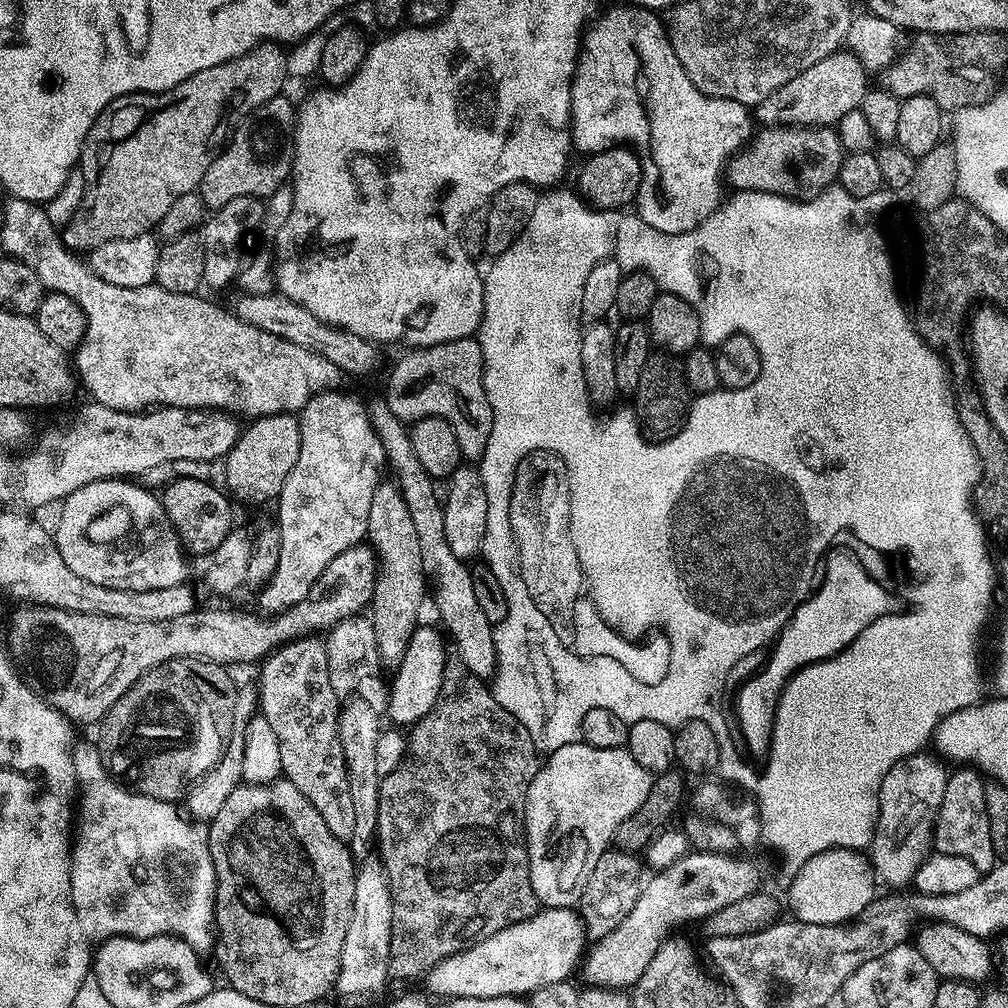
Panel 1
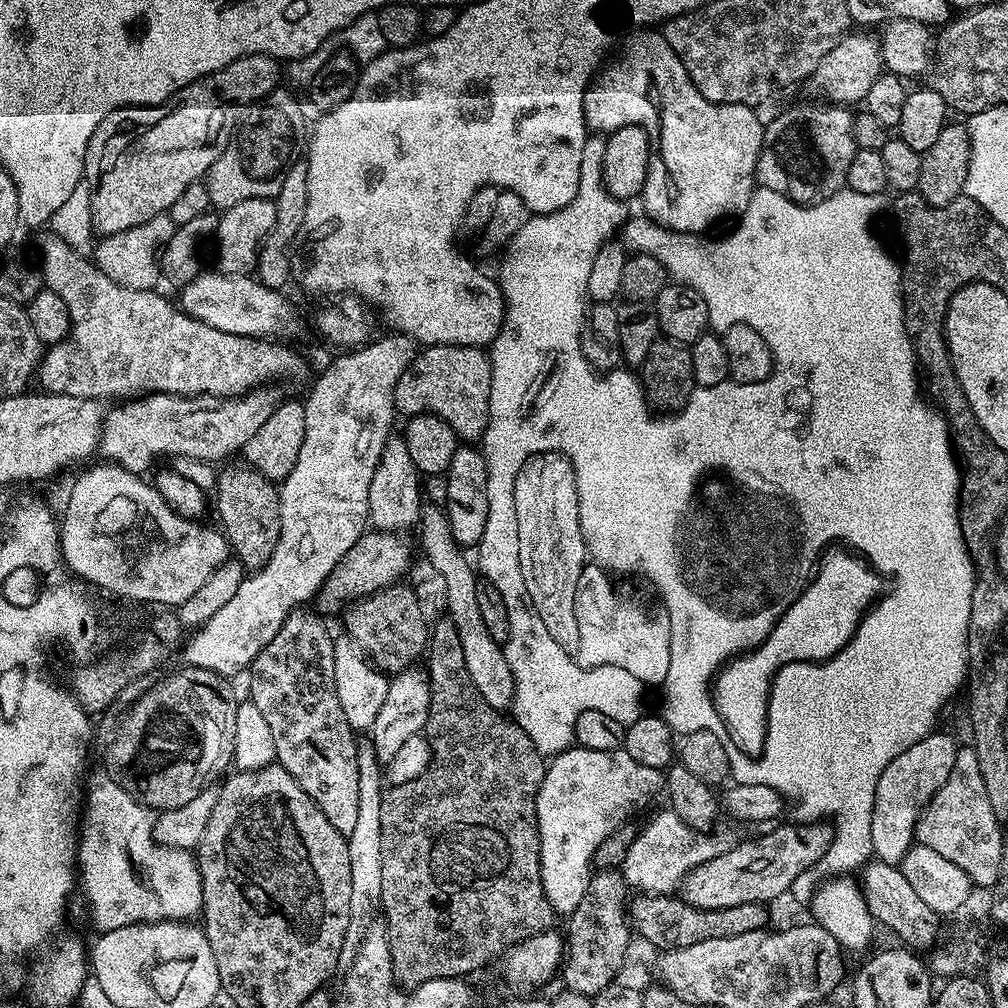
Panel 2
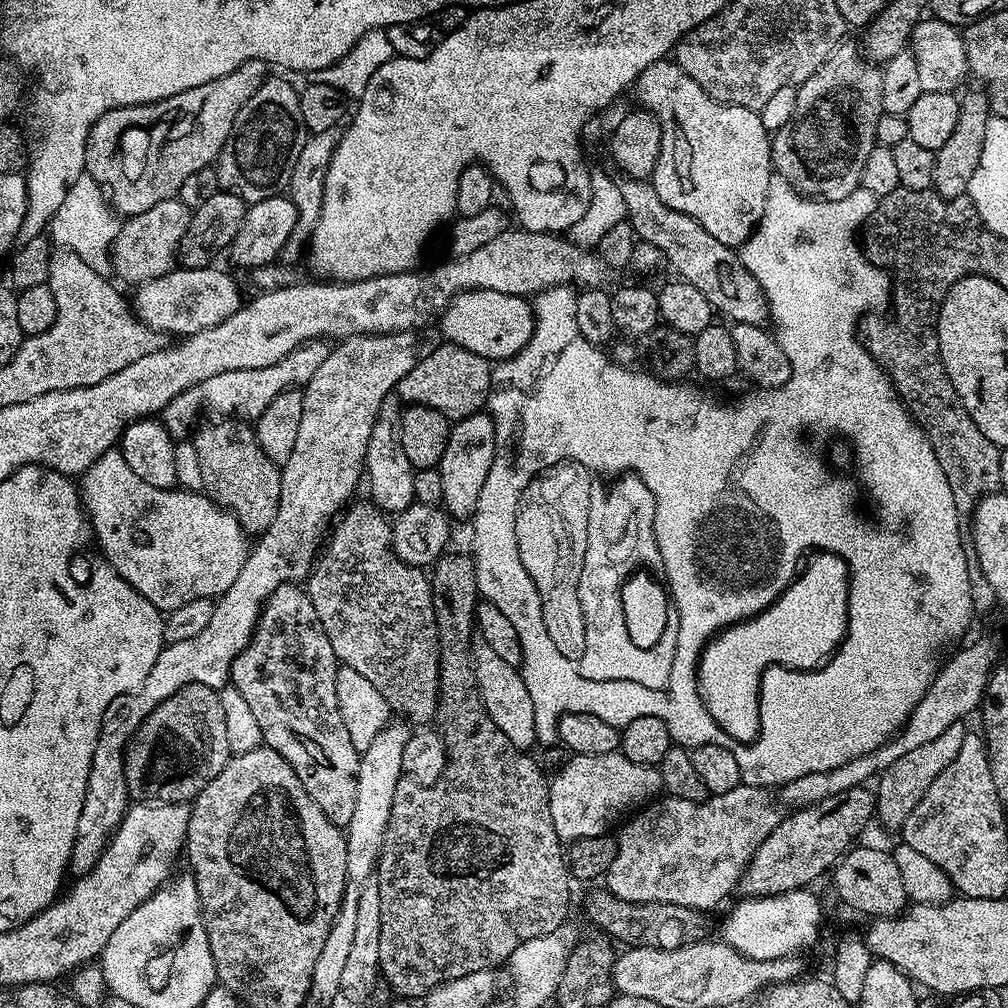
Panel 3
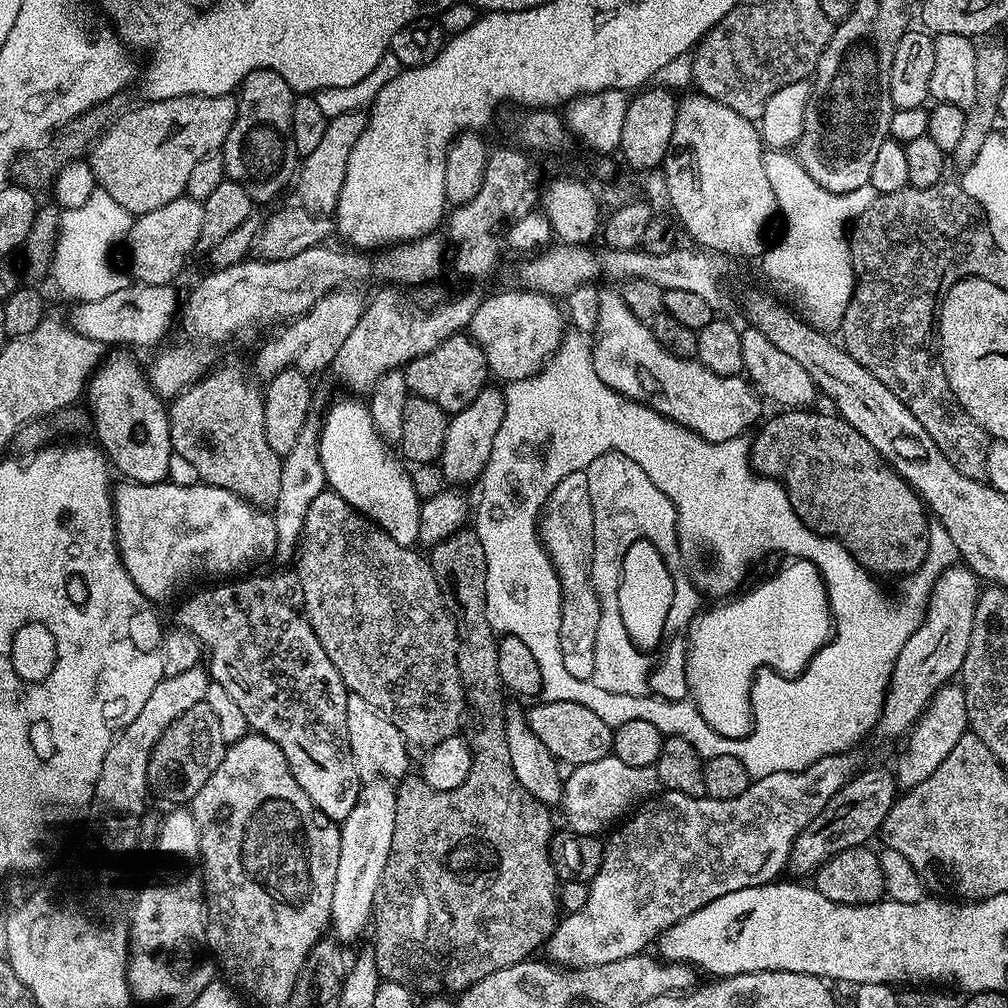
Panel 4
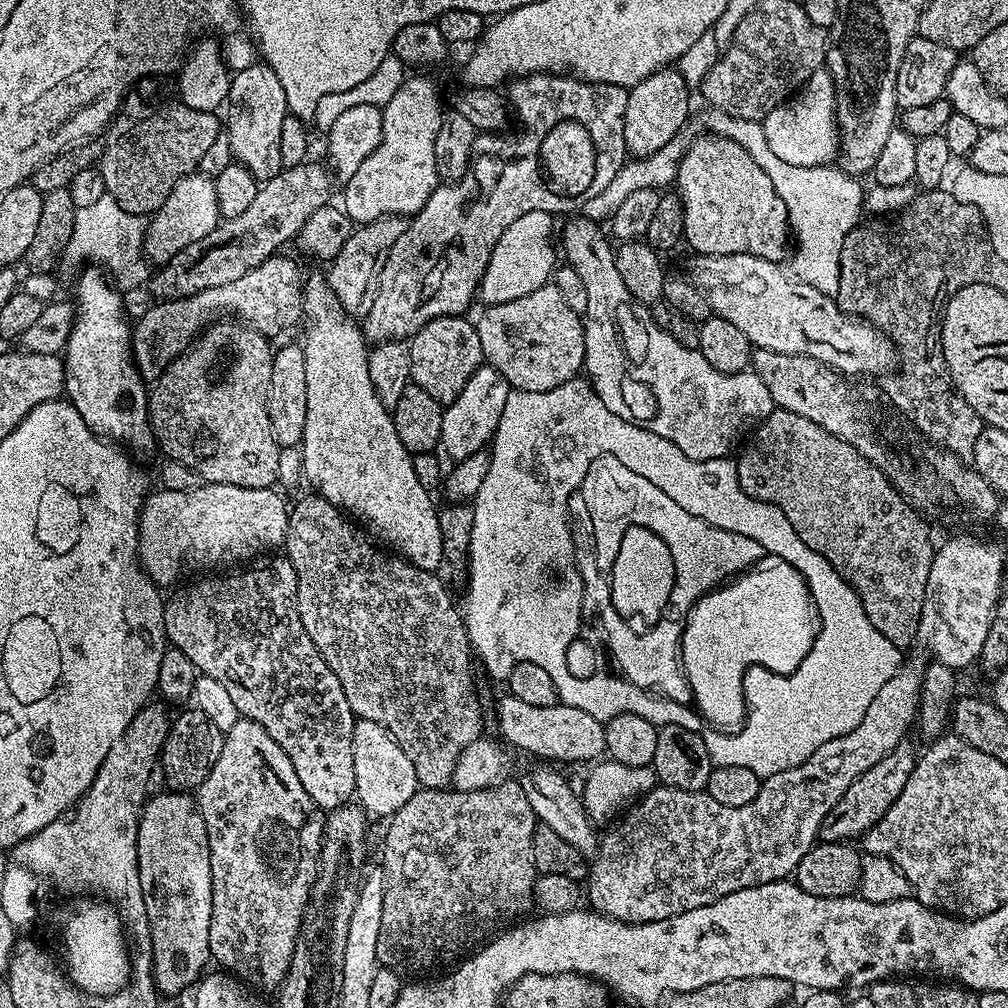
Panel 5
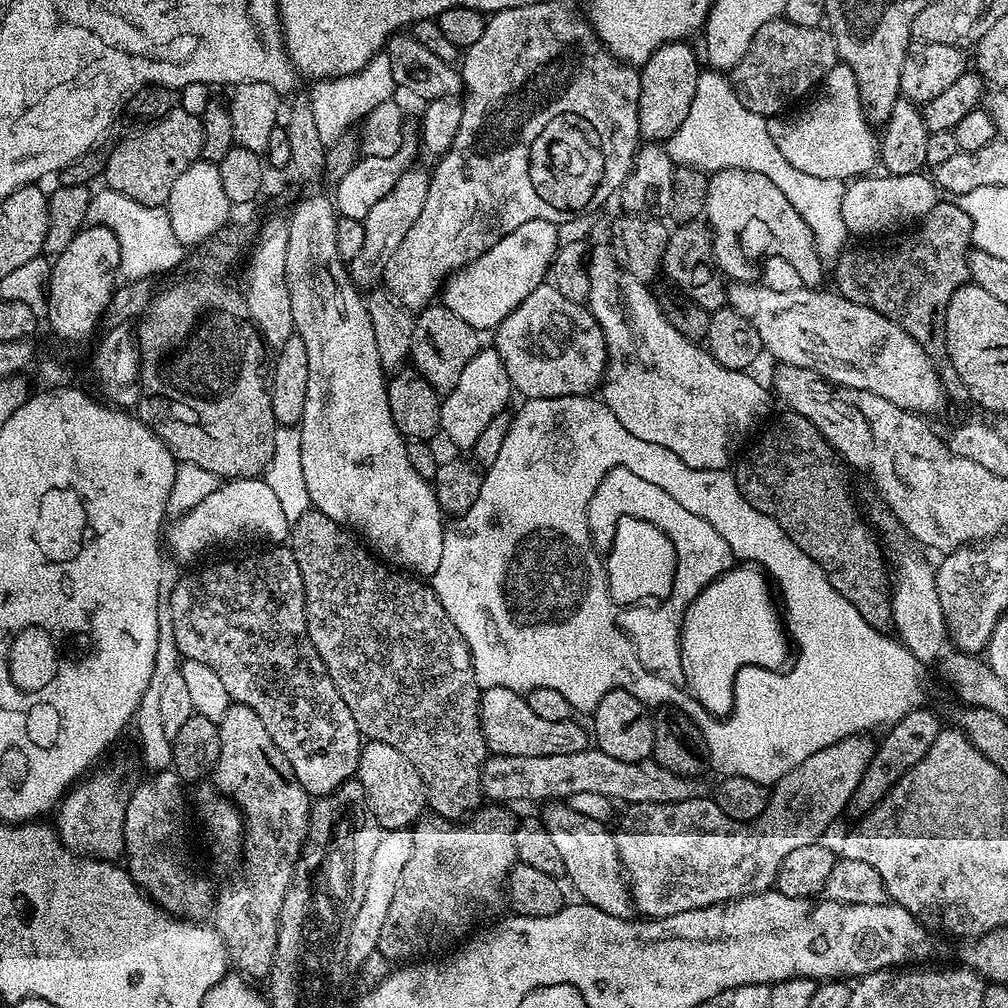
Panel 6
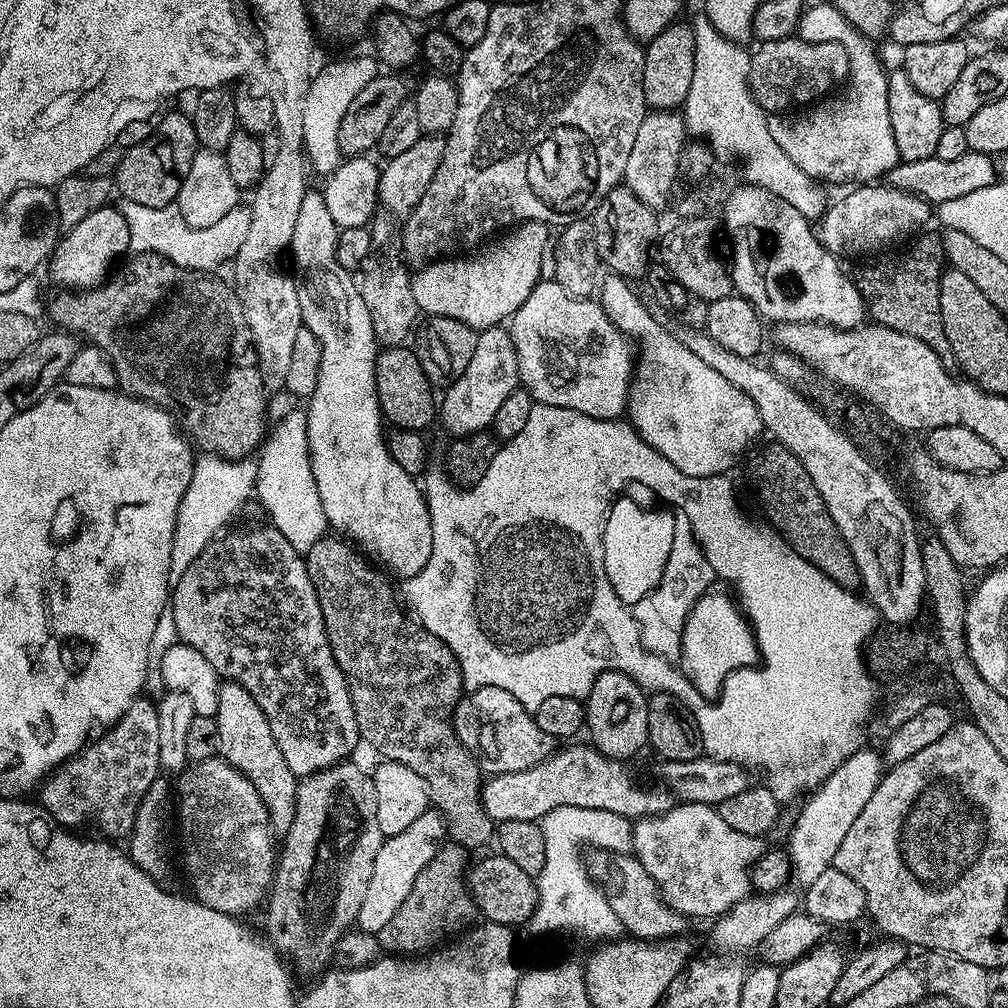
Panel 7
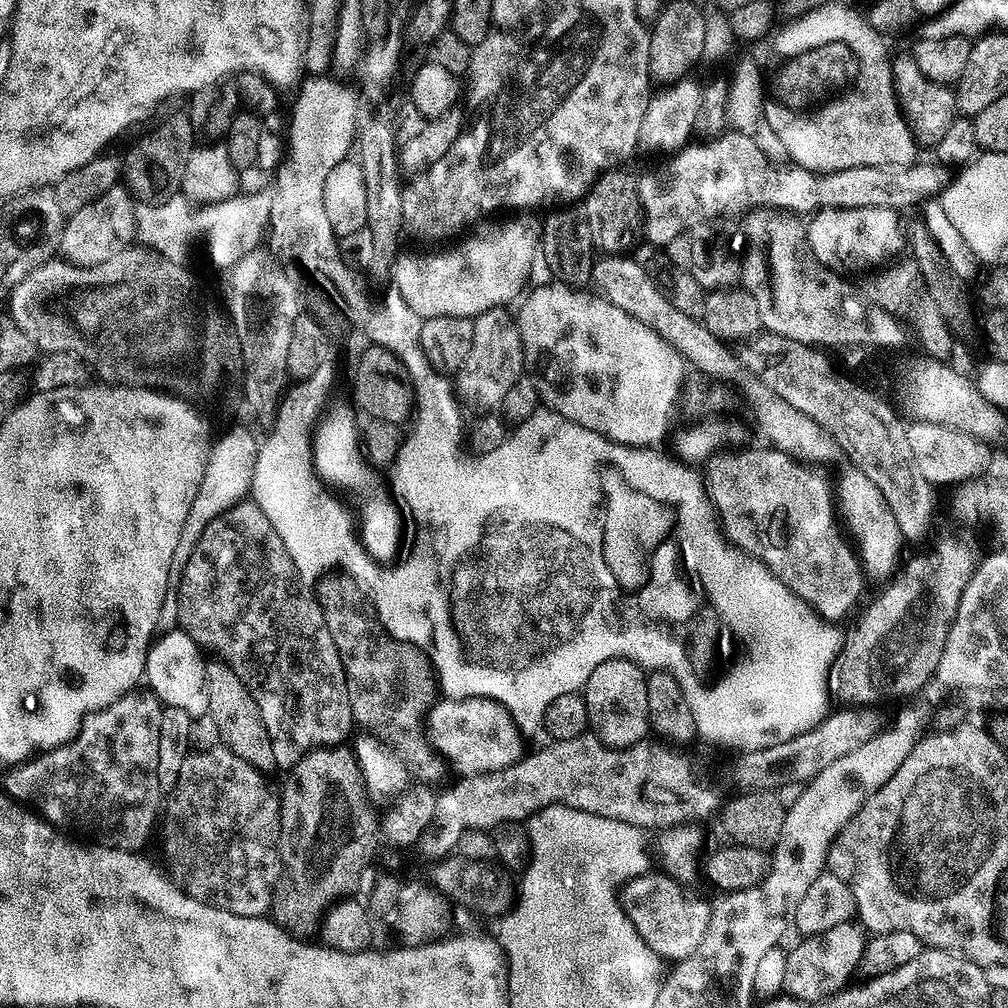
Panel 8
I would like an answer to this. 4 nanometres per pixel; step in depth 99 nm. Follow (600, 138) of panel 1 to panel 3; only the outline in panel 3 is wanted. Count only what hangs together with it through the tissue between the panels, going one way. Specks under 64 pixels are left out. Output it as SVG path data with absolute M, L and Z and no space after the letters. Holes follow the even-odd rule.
M665 58L646 66L634 85L635 103L643 111L653 112L662 130L662 150L658 154L651 181L658 198L666 206L692 216L718 242L739 249L750 238L752 229L762 218L766 194L774 175L772 167L772 141L762 126L759 111L754 108L730 106L710 98L690 74L686 74L671 59Z

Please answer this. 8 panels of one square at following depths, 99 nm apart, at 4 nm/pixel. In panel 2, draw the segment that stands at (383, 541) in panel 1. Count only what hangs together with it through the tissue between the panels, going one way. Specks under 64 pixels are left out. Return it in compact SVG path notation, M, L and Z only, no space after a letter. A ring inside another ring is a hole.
M389 435L380 455L378 470L374 470L374 479L370 481L368 519L371 527L381 532L407 533L407 528L415 529L419 525L421 507L421 473L416 471L414 462L410 462L403 435Z

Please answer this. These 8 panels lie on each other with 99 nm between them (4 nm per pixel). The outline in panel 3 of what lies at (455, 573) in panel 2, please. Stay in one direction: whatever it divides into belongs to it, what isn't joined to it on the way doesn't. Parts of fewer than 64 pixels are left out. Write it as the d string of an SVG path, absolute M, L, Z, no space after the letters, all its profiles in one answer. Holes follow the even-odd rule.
M479 638L472 641L472 669L476 679L476 689L482 698L482 706L486 714L514 742L514 746L521 750L531 749L532 743L537 743L536 719L534 718L534 702L530 699L530 690L526 690L520 668L510 666L503 658L498 658L497 652L492 647L486 646L486 642Z

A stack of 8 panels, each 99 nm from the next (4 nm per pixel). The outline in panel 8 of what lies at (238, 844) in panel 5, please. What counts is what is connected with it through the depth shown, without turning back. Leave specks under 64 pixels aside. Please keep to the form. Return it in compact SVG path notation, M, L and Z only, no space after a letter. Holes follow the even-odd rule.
M216 662L213 668L212 665L205 667L204 685L208 695L208 715L214 718L214 722L218 722L218 730L228 749L234 754L238 754L238 758L250 762L256 768L275 769L274 746L270 742L266 722L262 722L258 702L254 702L250 690L242 682L242 678L238 678L238 674L229 664Z

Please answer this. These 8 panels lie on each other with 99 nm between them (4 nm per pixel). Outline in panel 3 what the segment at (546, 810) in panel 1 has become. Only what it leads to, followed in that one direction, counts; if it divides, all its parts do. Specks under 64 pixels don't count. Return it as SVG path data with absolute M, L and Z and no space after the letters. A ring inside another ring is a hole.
M619 750L593 756L573 755L568 759L572 760L561 766L560 773L553 775L548 785L550 818L554 818L554 830L561 841L575 842L583 836L605 835L627 808L647 805L661 795L664 783L659 767L630 762Z

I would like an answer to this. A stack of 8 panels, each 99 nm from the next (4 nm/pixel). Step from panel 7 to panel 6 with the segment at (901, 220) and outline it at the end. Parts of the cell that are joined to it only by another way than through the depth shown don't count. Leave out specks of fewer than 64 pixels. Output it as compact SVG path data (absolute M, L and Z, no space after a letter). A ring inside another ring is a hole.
M921 171L904 175L866 174L853 179L845 187L842 200L842 218L849 233L878 234L922 220L940 200L936 182L925 174Z

